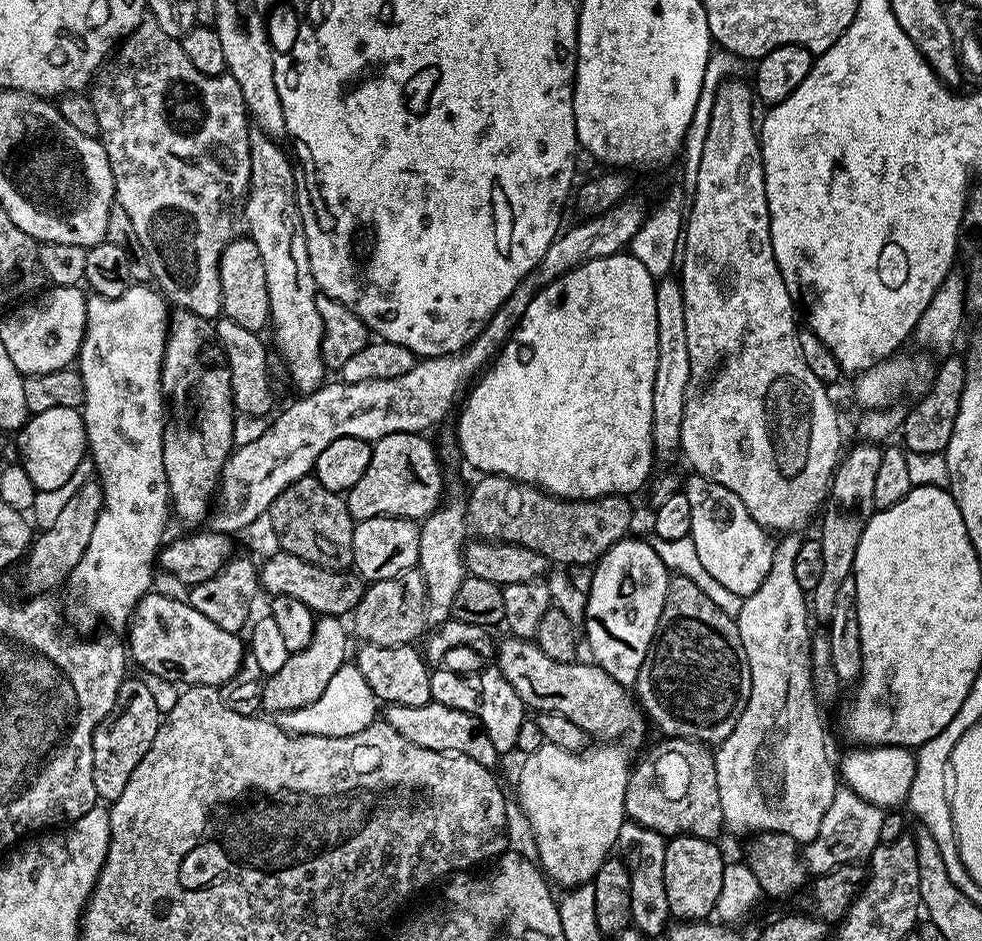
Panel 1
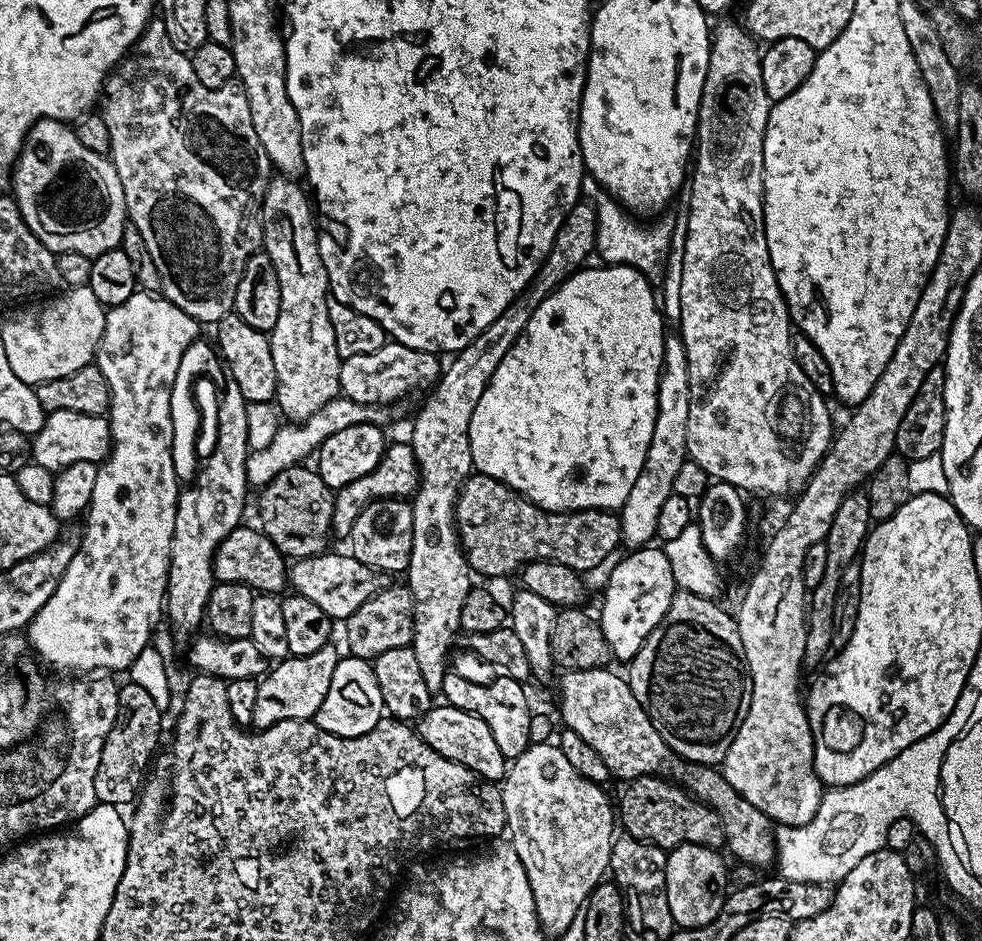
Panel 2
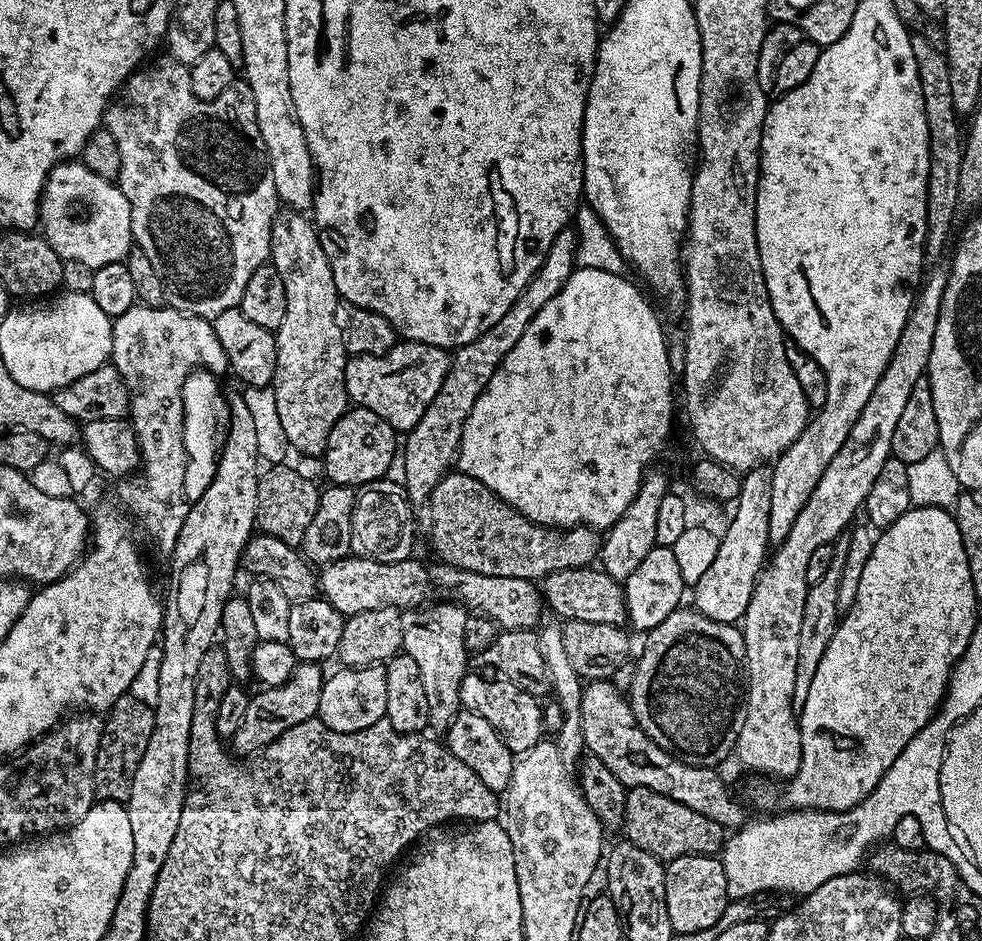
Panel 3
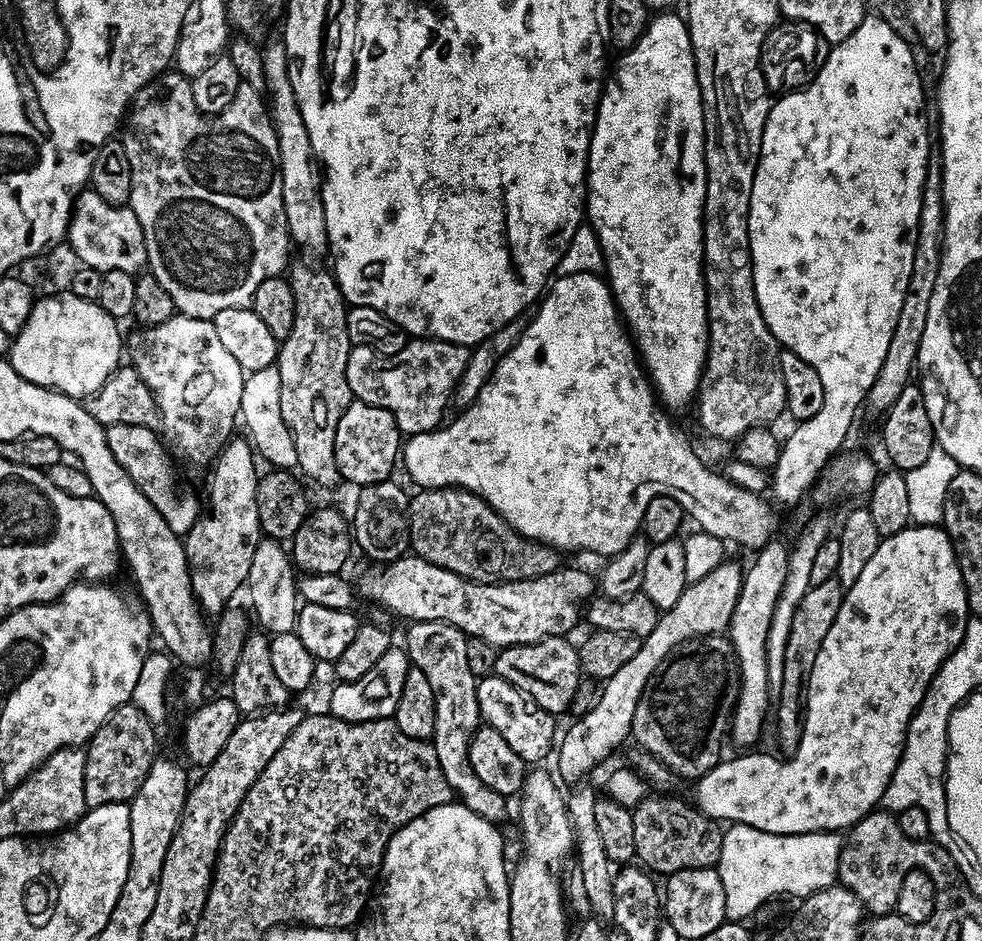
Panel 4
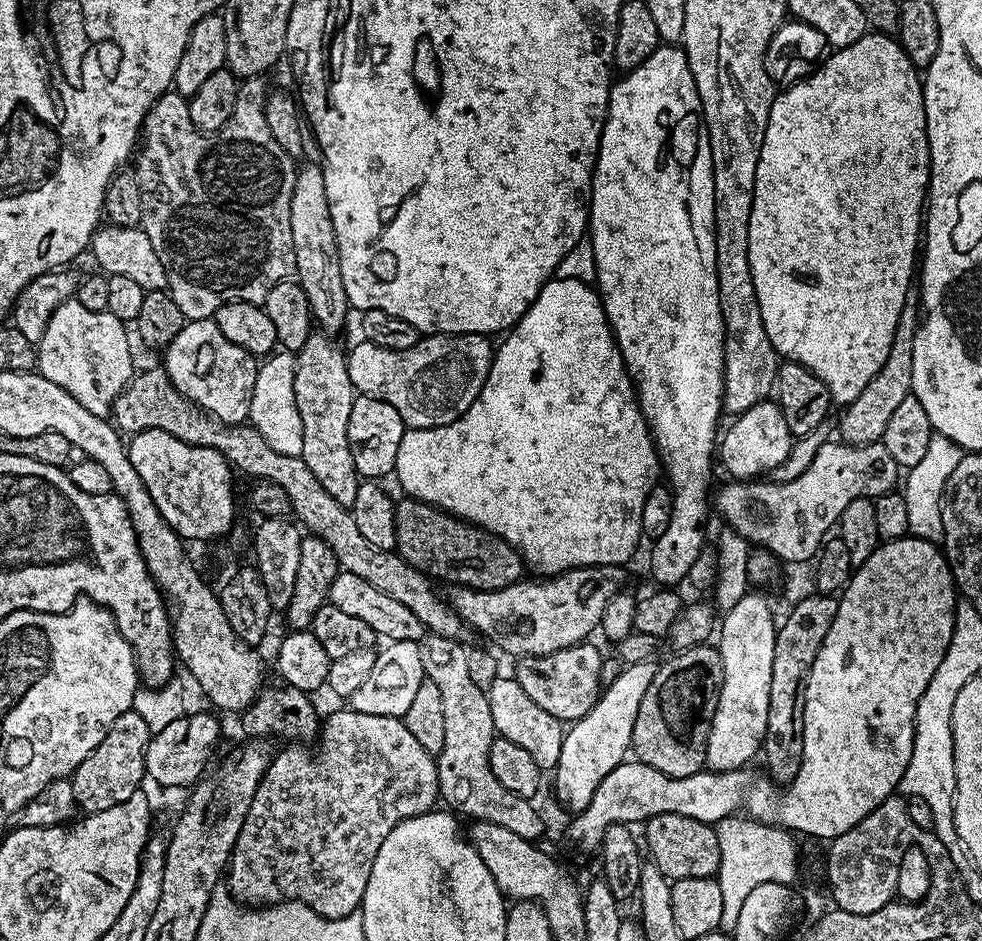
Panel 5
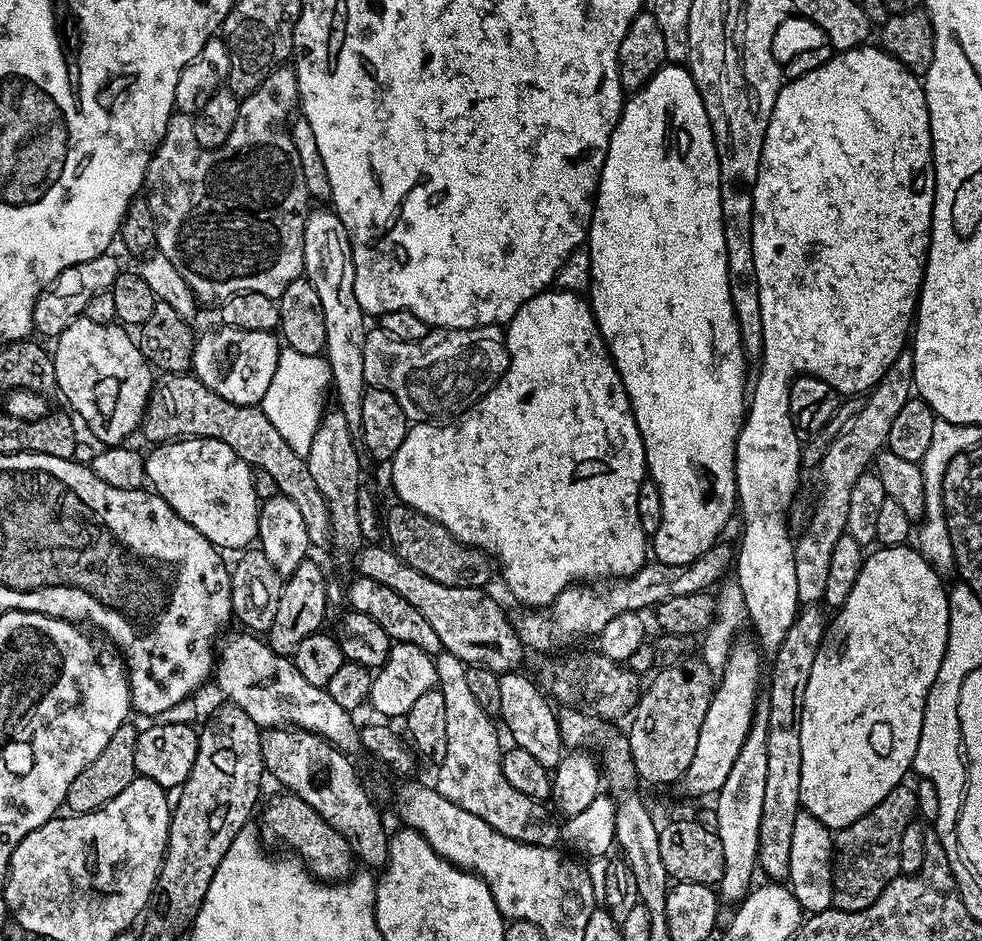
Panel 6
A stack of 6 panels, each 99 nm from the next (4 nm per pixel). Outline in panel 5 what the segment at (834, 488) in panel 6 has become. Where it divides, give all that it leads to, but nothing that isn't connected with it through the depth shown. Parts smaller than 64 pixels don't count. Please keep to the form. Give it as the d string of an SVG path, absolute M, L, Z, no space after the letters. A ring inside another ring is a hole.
M910 294L902 306L902 314L898 314L898 326L894 330L894 342L890 342L890 354L886 354L886 362L882 362L882 370L870 378L866 390L854 398L852 404L843 409L844 417L838 420L838 436L845 444L874 444L883 441L886 426L894 410L912 391L912 375L914 374L914 338L922 323L922 300L919 295Z

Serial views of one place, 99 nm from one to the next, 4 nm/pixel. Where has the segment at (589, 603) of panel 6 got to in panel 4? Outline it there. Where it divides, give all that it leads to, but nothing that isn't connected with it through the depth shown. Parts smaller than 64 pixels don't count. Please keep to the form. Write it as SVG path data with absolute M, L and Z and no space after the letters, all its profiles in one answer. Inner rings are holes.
M405 554L399 556L398 559L385 563L383 567L376 566L373 572L368 572L360 580L360 588L358 584L358 592L365 596L368 600L373 600L376 604L381 604L388 612L393 612L396 616L405 616L405 621L415 622L418 620L437 620L438 622L446 622L450 626L454 626L458 630L462 630L465 636L477 636L486 642L490 642L498 650L506 647L518 646L524 643L536 643L543 639L545 636L563 636L570 633L572 627L576 624L576 619L581 619L582 606L587 605L588 601L593 599L594 593L597 591L598 584L588 572L583 572L580 568L567 568L561 566L556 571L546 574L542 578L530 578L529 580L515 580L514 582L506 582L505 584L479 584L473 580L462 578L458 574L454 574L450 570L442 570L442 566L434 566L434 562L426 562L421 556L415 554Z

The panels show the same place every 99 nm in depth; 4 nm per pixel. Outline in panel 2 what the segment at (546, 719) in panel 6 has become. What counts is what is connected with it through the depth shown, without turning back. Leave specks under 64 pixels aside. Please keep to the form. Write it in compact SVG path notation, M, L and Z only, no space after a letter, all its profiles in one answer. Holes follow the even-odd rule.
M449 670L444 673L440 692L450 706L482 718L482 722L490 726L490 734L494 734L498 750L502 750L506 758L515 758L521 756L531 744L530 720L534 708L528 705L528 696L524 693L525 685L521 681L512 680L505 674L498 676L500 677L497 680L492 680L489 684L479 684L476 680L467 680L466 677L459 676L455 670Z

